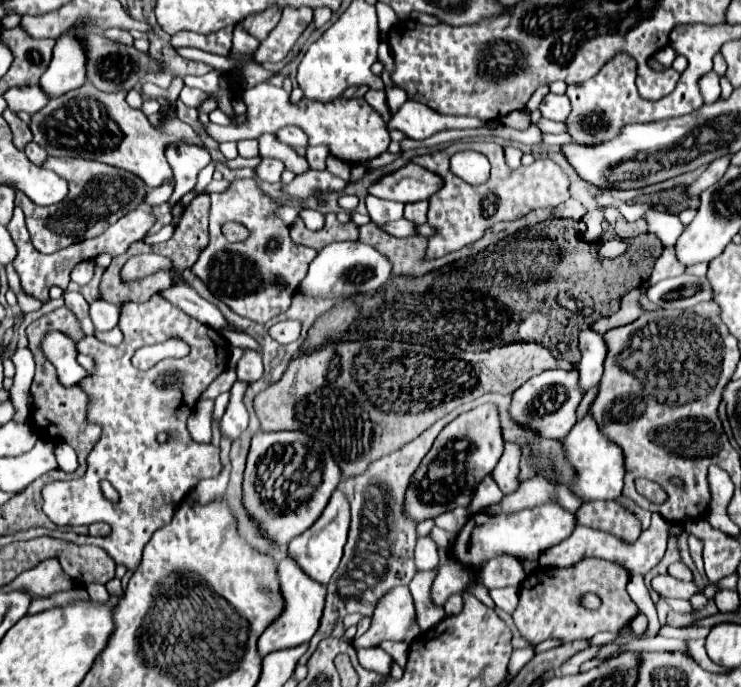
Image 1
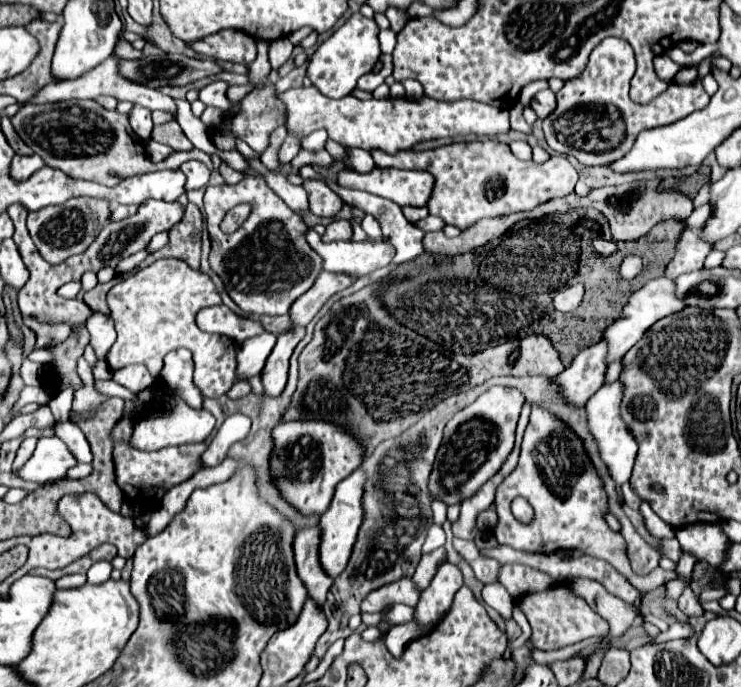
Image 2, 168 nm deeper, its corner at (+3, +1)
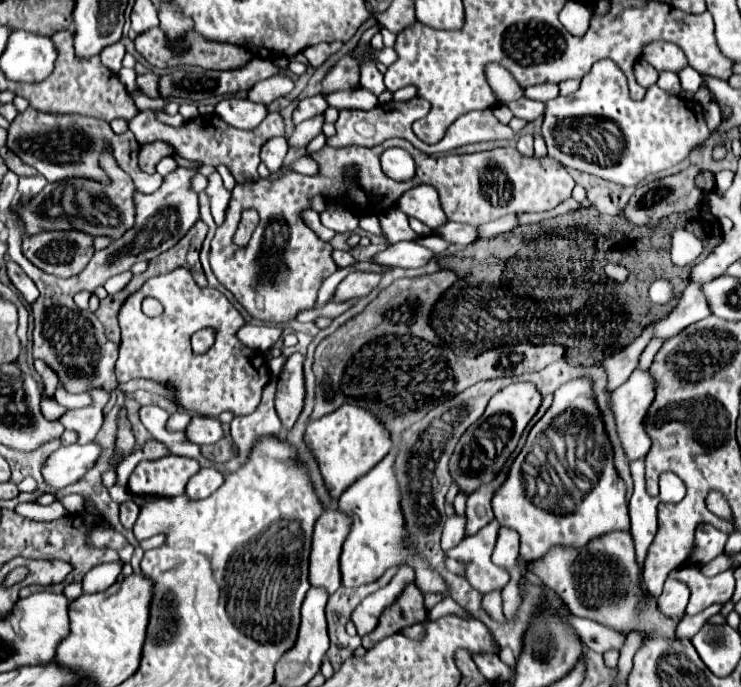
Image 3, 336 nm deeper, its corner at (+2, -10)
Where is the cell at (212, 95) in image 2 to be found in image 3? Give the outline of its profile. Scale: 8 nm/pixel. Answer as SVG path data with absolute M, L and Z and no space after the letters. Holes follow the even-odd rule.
M226 98L222 102L216 104L216 114L230 126L234 128L242 128L242 130L252 130L256 128L264 116L266 116L268 108L266 104L256 104L240 98Z

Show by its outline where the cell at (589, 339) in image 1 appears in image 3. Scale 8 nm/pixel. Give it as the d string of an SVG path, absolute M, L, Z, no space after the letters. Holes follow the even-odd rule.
M702 282L690 284L678 298L678 306L660 322L656 322L656 338L670 338L682 332L682 328L696 324L698 320L710 316L710 306L702 292Z

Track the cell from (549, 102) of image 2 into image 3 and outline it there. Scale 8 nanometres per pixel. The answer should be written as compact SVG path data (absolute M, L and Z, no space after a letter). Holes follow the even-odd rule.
M524 96L510 102L508 108L512 110L514 116L518 116L522 120L534 120L534 118L544 114L544 104L542 102L536 102L536 100L530 100L530 98L524 98Z

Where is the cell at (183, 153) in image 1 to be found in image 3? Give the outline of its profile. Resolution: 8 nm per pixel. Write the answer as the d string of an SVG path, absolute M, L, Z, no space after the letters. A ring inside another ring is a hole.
M210 174L210 184L206 188L206 194L210 196L210 210L212 210L212 216L214 216L214 222L220 226L226 218L226 208L228 208L228 202L230 202L230 192L224 188L222 184L222 178L220 174Z

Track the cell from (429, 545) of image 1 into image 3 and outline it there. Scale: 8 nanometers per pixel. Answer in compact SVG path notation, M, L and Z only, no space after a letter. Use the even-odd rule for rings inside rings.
M458 514L448 516L444 524L444 532L442 532L442 550L446 552L454 548L464 538L466 538L466 516L458 516Z

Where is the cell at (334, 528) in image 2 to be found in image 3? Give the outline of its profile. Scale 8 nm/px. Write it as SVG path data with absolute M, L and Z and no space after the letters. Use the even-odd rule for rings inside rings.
M400 440L388 452L386 458L382 458L358 482L348 486L338 500L340 510L346 512L354 520L352 532L346 538L344 548L342 548L342 556L340 556L342 584L348 588L370 584L370 582L376 582L388 568L410 566L414 570L415 585L420 588L422 593L434 592L434 594L446 596L446 594L450 594L450 586L430 566L430 562L424 556L416 554L418 548L410 540L410 534L408 534L406 518L402 514L402 504L400 504L400 484L396 480L396 472L394 472L394 460L398 456L398 450L400 450ZM426 570L428 570L428 578L424 578Z

